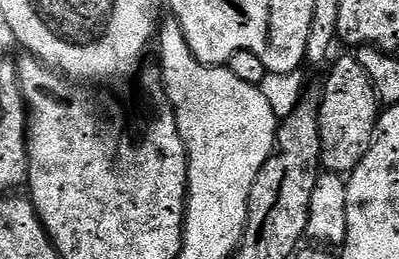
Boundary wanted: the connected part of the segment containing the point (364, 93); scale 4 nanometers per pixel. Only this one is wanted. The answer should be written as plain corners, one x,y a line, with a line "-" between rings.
354,54
351,55
343,55
335,64
330,64
331,72
321,86
319,101
321,167
324,172
335,172
339,176
354,171
365,153
369,153
381,114
381,104
367,68
359,64

